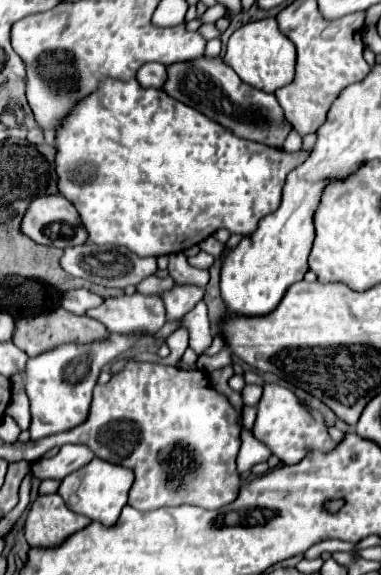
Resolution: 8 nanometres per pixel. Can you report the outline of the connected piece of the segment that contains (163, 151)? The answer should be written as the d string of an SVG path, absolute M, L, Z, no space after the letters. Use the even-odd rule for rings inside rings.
M108 79L104 85L98 87L98 91L94 91L88 99L78 103L74 107L74 111L66 117L66 121L62 121L62 125L58 127L56 149L58 149L58 153L56 153L56 173L60 177L58 189L80 213L80 219L82 219L84 227L88 229L90 241L96 243L96 245L108 245L108 243L110 245L122 245L122 247L128 247L130 251L134 251L140 257L146 257L146 255L160 257L160 255L186 251L188 247L198 245L206 237L214 235L218 229L228 229L230 233L236 233L236 235L242 235L242 237L252 235L256 231L258 221L280 207L286 173L290 173L294 167L302 165L304 159L310 155L310 151L288 153L288 151L278 149L278 147L268 147L268 145L262 145L262 143L240 139L234 133L230 133L228 129L224 129L222 125L218 125L212 119L208 119L206 115L202 115L200 111L172 99L164 91L142 89L136 79L130 79L130 81Z

